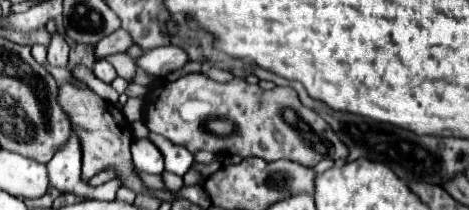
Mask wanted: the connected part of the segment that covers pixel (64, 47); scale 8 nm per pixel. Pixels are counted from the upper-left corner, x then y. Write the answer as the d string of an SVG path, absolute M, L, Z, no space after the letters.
M53 21L47 25L47 31L53 35L51 45L49 45L49 53L47 53L47 63L53 65L53 67L67 67L67 63L69 63L69 45L67 45L67 41L61 35L57 35L57 29L55 29Z

